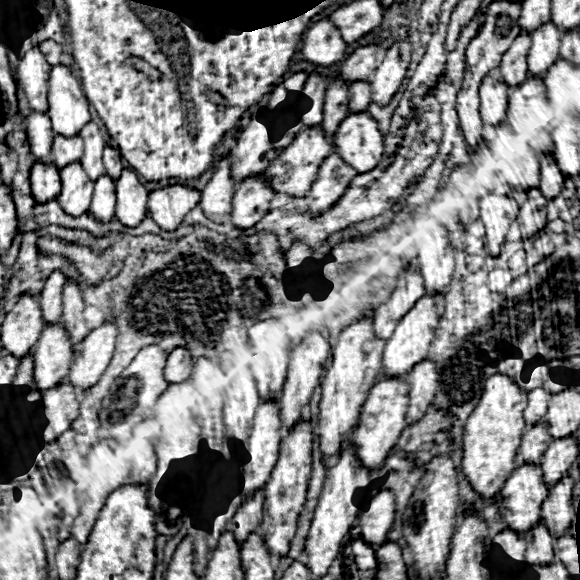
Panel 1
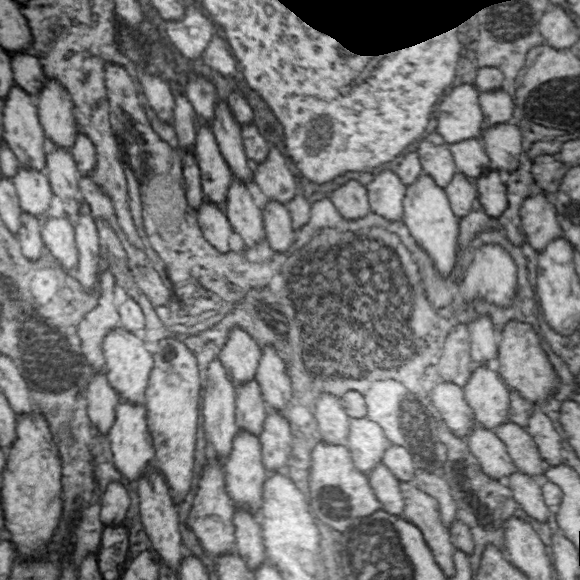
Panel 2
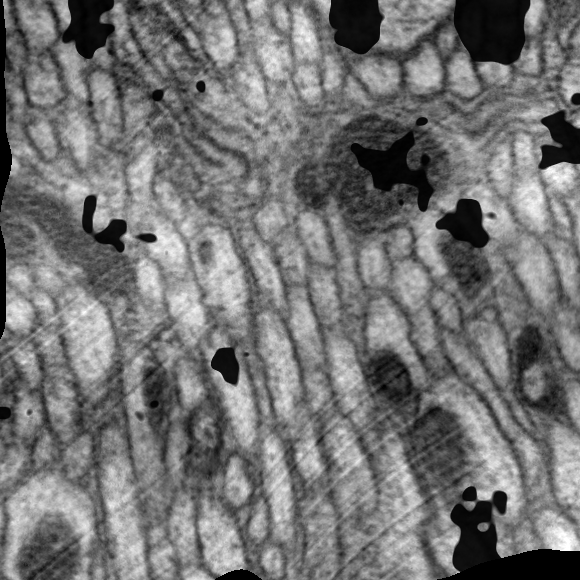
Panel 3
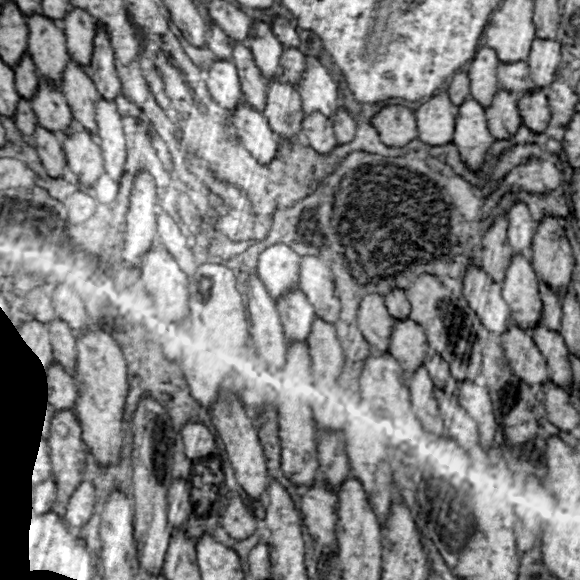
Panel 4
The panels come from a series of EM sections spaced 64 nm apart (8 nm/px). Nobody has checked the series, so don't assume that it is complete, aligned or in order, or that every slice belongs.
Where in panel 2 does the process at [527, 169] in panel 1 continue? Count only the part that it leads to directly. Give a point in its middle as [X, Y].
[34, 188]

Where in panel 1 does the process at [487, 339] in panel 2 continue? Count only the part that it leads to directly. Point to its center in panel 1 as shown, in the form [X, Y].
[49, 299]

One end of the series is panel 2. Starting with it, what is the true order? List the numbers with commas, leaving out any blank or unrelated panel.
2, 4, 3, 1

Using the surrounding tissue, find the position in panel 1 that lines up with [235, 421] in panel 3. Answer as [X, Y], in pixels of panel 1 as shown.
[329, 562]

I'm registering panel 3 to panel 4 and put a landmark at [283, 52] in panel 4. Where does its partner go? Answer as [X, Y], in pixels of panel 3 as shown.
[274, 12]

